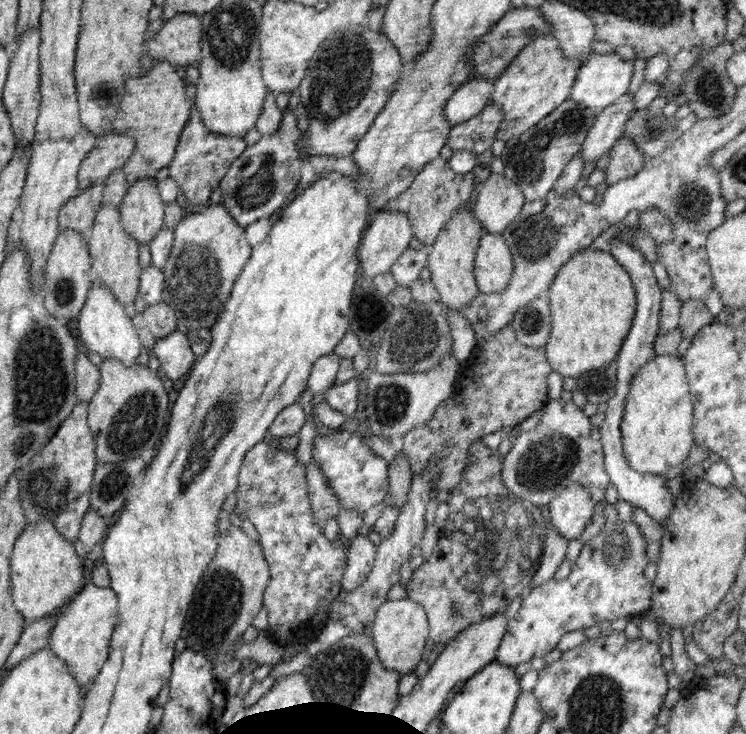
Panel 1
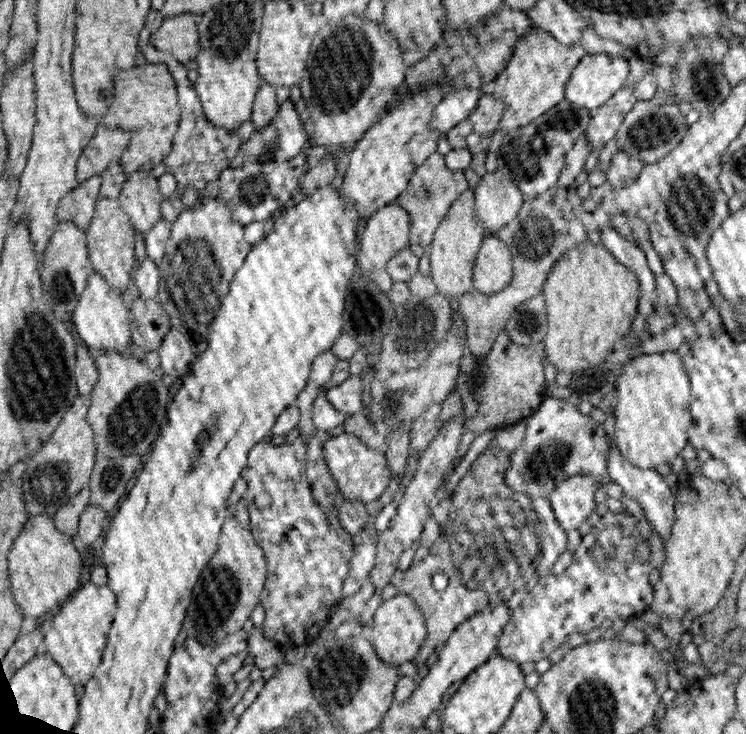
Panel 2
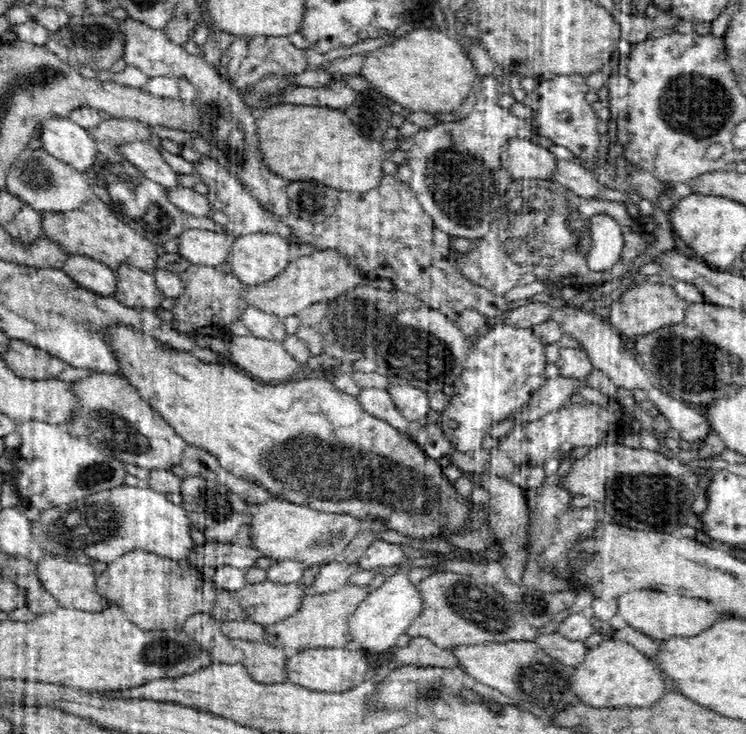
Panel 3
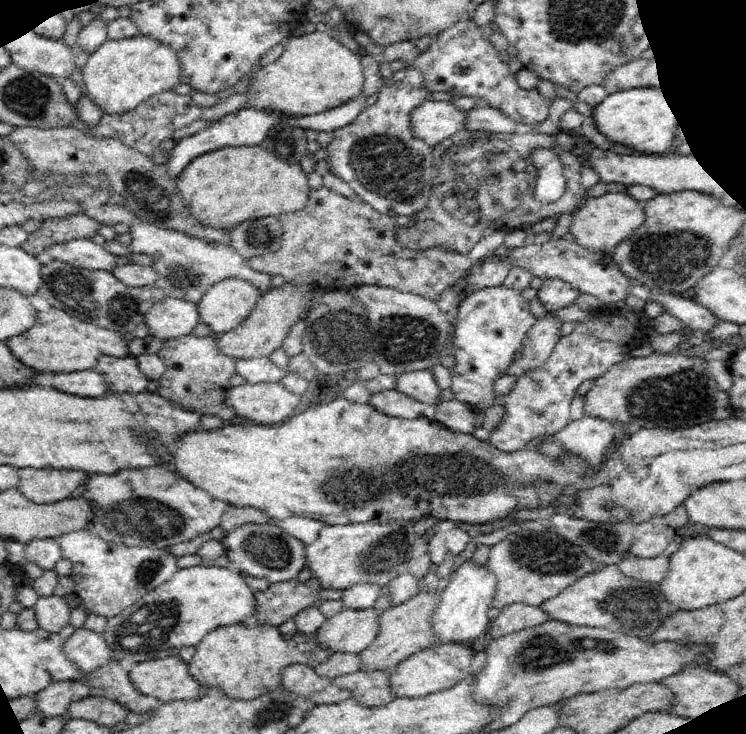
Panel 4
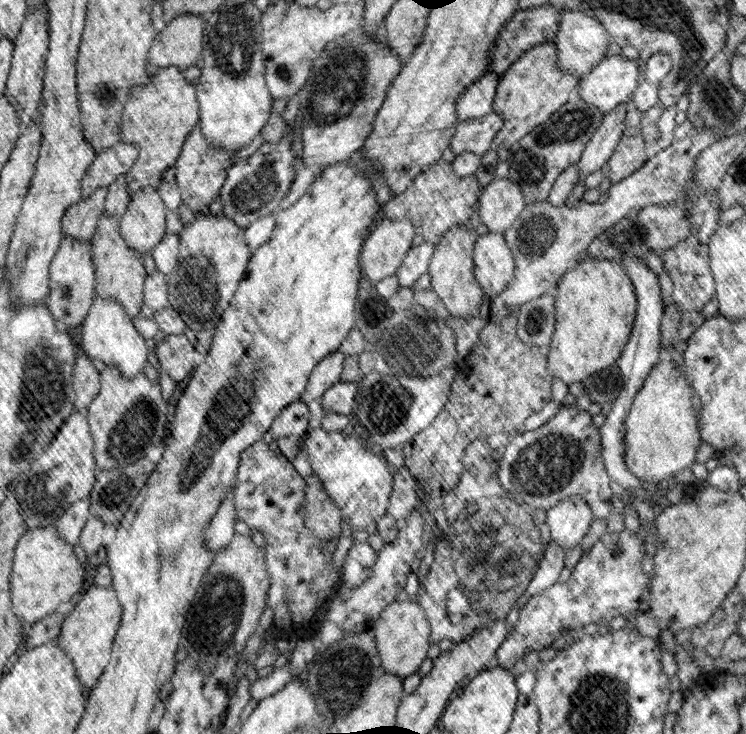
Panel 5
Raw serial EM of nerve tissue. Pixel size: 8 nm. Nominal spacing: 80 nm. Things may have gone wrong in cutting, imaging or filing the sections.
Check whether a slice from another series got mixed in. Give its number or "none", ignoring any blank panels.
none

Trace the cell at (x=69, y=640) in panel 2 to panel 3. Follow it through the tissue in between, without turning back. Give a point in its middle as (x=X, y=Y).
(x=661, y=615)

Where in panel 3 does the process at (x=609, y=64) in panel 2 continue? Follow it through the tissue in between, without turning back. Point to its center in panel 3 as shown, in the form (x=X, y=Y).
(x=71, y=143)

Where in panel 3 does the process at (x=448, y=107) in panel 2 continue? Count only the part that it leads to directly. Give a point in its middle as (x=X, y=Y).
(x=91, y=274)

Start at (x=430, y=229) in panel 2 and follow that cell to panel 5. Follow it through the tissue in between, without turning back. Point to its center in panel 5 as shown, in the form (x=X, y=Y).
(x=437, y=200)

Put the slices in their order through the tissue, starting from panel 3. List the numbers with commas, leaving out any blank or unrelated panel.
3, 4, 5, 1, 2

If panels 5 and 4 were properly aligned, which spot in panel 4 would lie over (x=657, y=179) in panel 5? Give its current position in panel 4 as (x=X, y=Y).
(x=81, y=192)

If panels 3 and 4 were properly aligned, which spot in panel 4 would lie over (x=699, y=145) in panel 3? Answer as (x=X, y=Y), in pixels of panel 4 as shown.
(x=601, y=45)

